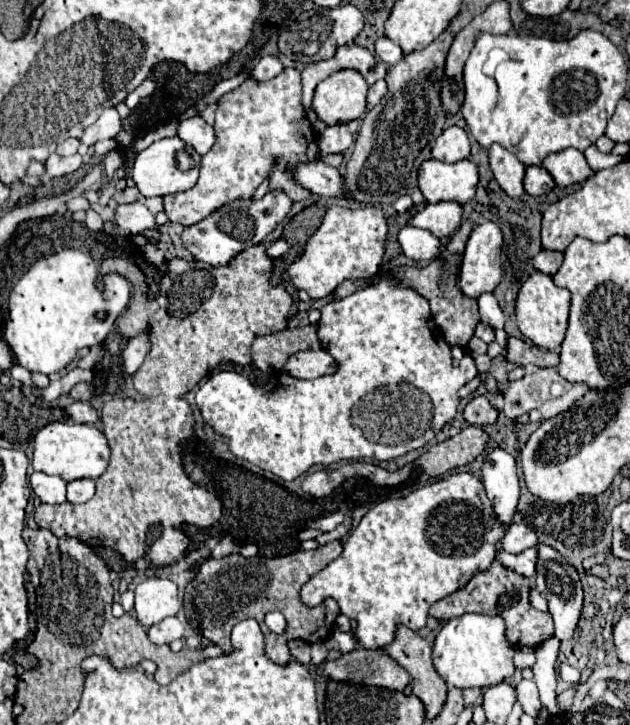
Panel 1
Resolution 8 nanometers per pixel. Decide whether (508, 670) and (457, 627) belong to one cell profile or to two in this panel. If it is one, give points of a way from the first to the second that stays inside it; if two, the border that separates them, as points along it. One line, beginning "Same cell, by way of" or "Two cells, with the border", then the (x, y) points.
Same cell, by way of (477, 652)

